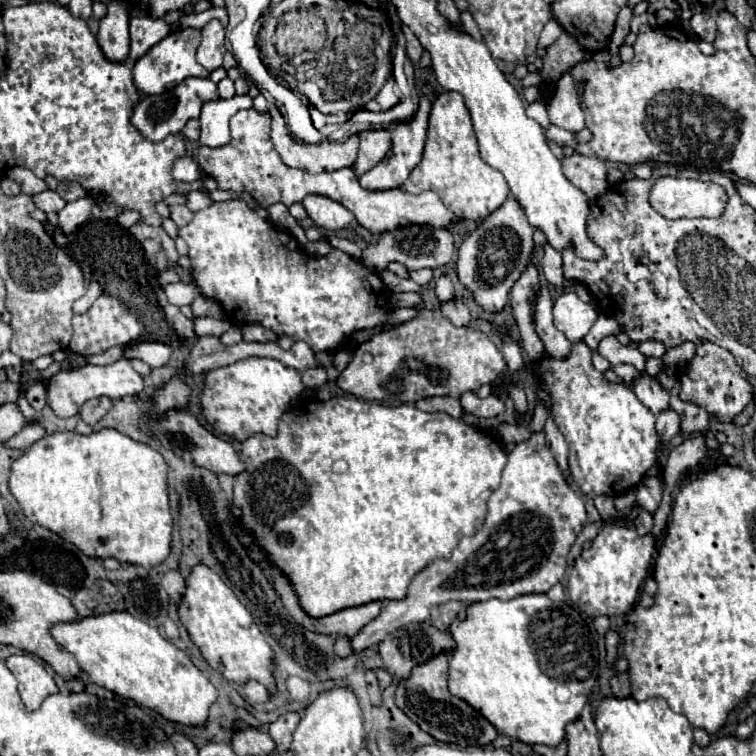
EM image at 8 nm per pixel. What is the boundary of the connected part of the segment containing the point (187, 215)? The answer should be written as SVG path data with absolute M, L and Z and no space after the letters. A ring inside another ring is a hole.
M174 205L174 207L170 207L172 209L172 215L170 215L170 219L178 225L178 227L184 227L184 225L188 225L190 221L192 221L192 217L194 217L194 213L186 207L186 205Z

